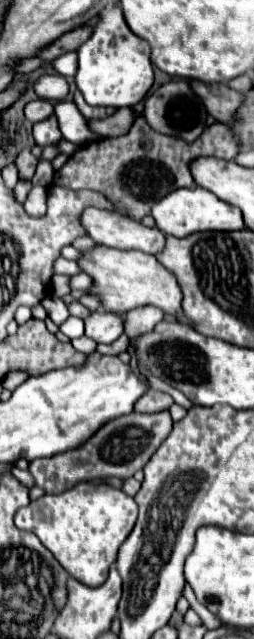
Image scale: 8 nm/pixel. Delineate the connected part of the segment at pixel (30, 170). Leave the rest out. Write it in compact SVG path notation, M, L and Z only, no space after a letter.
M24 148L22 154L18 154L16 158L16 166L20 170L20 178L22 180L30 180L36 172L36 164L38 164L38 158L32 154L30 148Z

